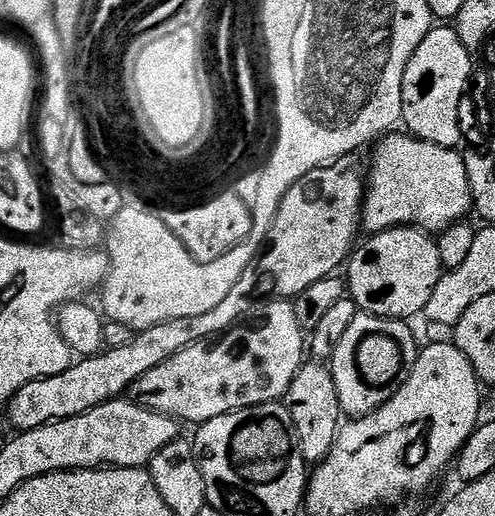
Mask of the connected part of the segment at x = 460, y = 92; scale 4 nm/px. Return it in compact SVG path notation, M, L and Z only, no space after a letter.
M435 27L431 29L430 34L424 39L424 43L420 43L420 47L416 47L416 51L412 55L412 59L408 63L408 67L404 71L404 83L402 84L402 121L404 122L405 128L409 130L413 136L417 137L420 141L427 141L433 145L439 145L445 149L458 149L463 144L464 133L462 137L462 96L466 93L466 88L471 88L472 78L476 73L476 64L472 58L471 50L464 47L464 43L460 43L458 38L457 28L450 27L450 29L441 29L441 27Z

